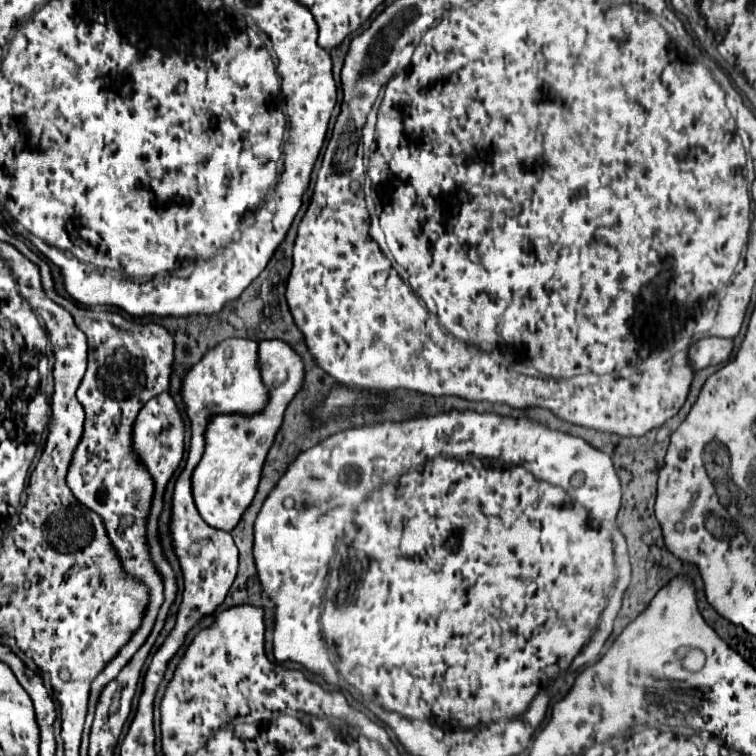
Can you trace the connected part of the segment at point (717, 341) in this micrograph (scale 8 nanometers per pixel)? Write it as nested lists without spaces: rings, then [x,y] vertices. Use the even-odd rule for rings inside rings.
[[[704,337],[690,347],[690,361],[696,371],[708,365],[720,365],[730,359],[734,341],[726,337]]]

